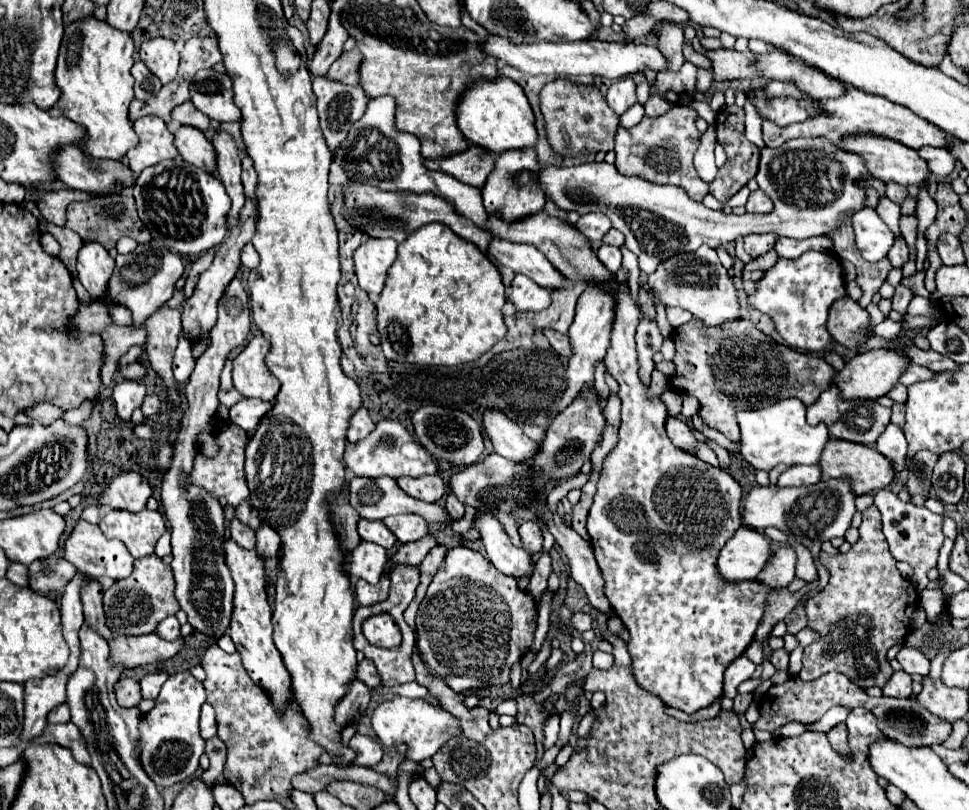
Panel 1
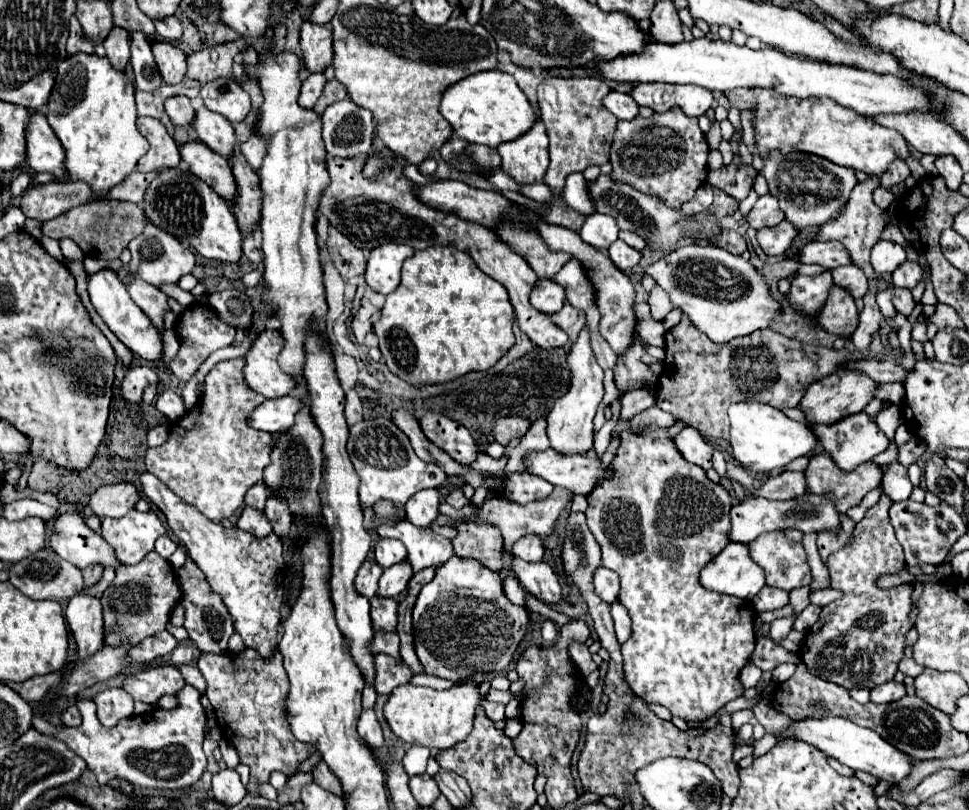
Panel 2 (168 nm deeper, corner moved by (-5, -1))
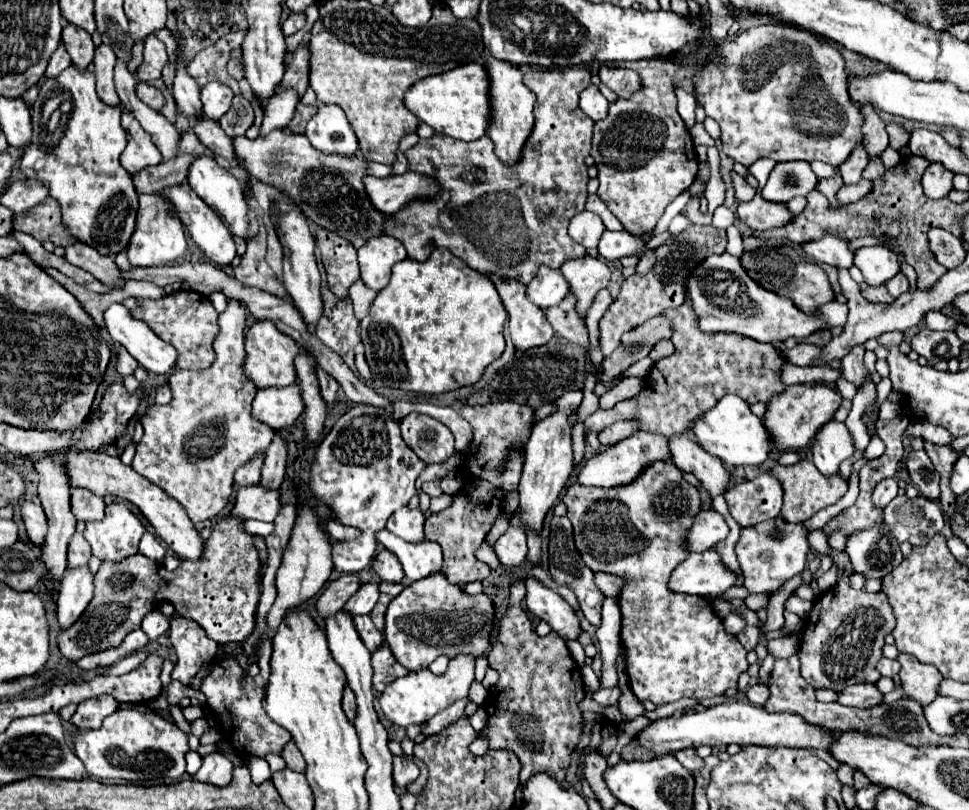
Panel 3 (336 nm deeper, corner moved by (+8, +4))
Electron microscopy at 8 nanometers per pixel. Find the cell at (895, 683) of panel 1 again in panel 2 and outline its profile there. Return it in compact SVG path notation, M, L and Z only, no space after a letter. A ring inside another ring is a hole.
M889 681L881 687L871 689L871 703L891 703L905 697L905 687L897 681Z

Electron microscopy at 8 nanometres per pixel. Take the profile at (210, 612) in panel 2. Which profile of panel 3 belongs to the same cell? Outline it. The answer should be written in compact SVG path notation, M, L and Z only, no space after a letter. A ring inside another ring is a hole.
M182 616L170 618L170 642L178 654L172 678L182 684L190 684L202 664L218 652L218 644L210 640L194 620Z

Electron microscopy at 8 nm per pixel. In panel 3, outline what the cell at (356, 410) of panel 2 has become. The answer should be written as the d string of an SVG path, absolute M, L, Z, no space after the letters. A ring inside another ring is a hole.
M318 368L318 382L320 382L320 392L322 392L322 398L326 400L326 404L334 404L336 402L336 392L338 392L338 382L330 376L330 374L324 374L324 370Z

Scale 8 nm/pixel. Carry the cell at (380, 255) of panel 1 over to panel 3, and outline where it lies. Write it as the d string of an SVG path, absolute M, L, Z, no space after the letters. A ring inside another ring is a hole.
M378 236L358 248L358 264L362 282L374 292L382 290L390 280L390 268L404 260L406 248L392 236Z

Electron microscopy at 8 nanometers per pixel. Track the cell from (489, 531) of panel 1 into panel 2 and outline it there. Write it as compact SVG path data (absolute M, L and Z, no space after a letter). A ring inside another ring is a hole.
M511 559L511 573L515 579L519 579L519 583L539 601L547 603L547 605L557 605L563 601L561 595L561 585L557 575L553 573L553 569L545 563L525 563L521 559Z

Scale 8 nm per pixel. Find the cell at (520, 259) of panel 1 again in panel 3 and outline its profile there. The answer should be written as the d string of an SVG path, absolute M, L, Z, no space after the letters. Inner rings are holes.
M584 256L584 258L570 258L560 266L560 272L568 280L570 292L576 296L576 312L586 318L588 308L592 306L598 290L606 288L610 280L610 270L608 266L594 256Z

